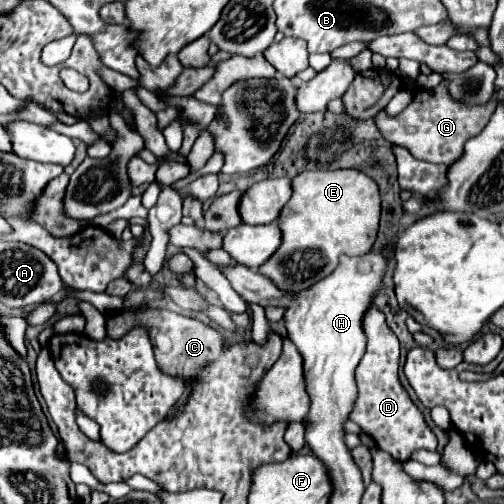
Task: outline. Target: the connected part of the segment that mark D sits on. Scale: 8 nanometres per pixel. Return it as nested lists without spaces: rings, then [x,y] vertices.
[[[372,305],[368,313],[364,313],[364,333],[366,333],[366,351],[356,369],[358,383],[358,399],[354,411],[350,415],[374,441],[380,449],[388,451],[396,461],[408,461],[410,455],[418,449],[436,449],[436,435],[430,431],[418,407],[408,397],[406,389],[398,379],[398,363],[400,363],[400,345],[398,337],[386,325],[384,313]]]

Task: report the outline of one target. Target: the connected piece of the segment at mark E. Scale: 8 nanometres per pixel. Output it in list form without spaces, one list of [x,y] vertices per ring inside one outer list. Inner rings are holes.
[[[356,169],[302,171],[292,179],[292,197],[276,219],[282,231],[280,249],[258,269],[284,293],[298,293],[332,273],[340,255],[366,255],[376,241],[380,219],[378,185]]]

